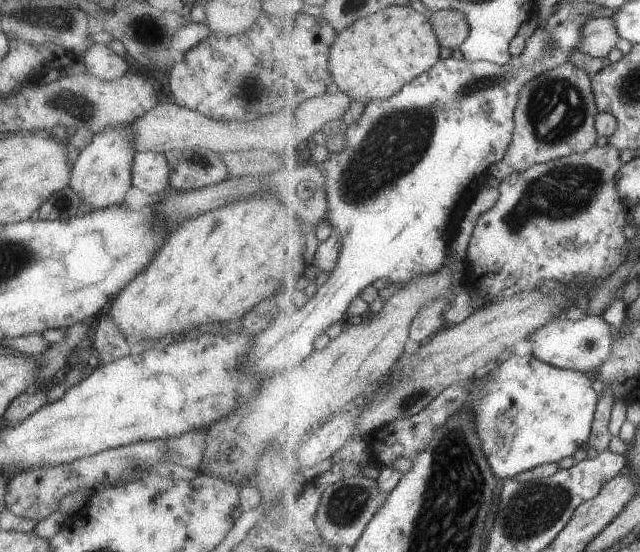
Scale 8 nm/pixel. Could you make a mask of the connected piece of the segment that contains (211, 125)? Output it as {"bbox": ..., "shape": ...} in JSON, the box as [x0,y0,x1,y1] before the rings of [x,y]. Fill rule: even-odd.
{"bbox":[131,90,352,153],"shape":[[[338,90],[335,94],[323,94],[304,102],[296,112],[288,114],[286,111],[270,112],[266,116],[254,118],[252,122],[222,122],[206,118],[203,114],[178,106],[168,100],[135,118],[131,124],[132,140],[134,140],[134,152],[152,151],[165,153],[168,150],[182,150],[184,148],[198,147],[212,152],[240,152],[249,150],[265,150],[266,152],[280,152],[286,148],[296,148],[300,137],[312,136],[322,130],[329,122],[340,120],[348,108],[352,106],[352,98],[344,91]]]}

